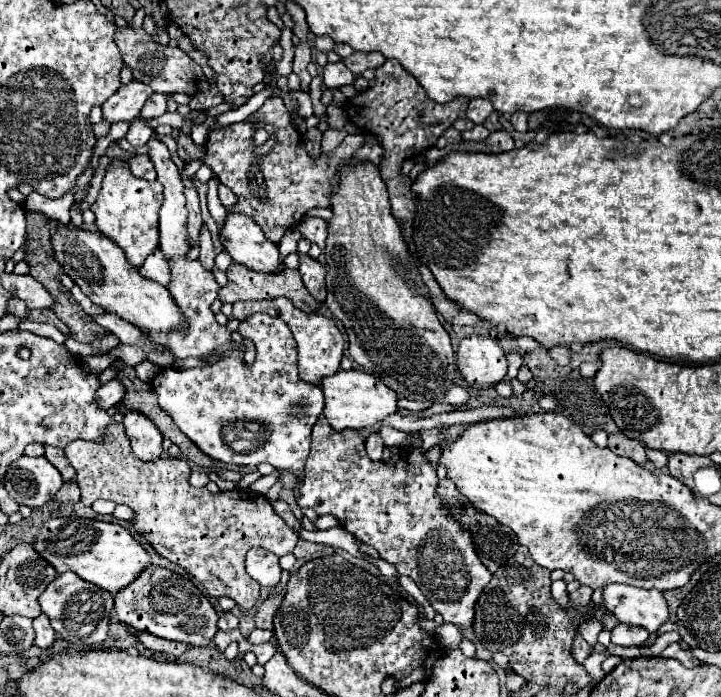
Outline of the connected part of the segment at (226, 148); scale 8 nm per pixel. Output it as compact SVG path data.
M268 97L266 103L242 123L214 129L206 143L204 163L228 185L238 203L228 213L252 217L264 231L266 239L278 243L286 229L296 227L308 209L330 207L330 197L338 187L338 167L342 169L352 155L364 145L362 133L350 133L332 153L312 159L304 147L302 135L292 125L290 113L280 97Z

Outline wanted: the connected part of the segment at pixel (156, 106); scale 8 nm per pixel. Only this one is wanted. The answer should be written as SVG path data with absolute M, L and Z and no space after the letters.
M154 93L154 97L150 97L150 101L146 101L146 105L142 107L142 117L144 119L152 119L152 117L160 117L166 113L166 95L164 93Z

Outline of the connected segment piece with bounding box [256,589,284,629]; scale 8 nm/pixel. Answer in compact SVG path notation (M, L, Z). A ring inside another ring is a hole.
M280 589L272 591L266 597L266 601L256 611L256 627L260 627L260 629L272 629L272 619L274 619L274 613L278 611L282 599L284 599L284 591L280 591Z

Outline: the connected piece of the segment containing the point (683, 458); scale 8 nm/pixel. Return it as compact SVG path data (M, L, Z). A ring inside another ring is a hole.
M670 453L668 457L668 469L670 475L688 485L694 491L694 473L700 469L700 457L698 455L686 455L686 453Z

